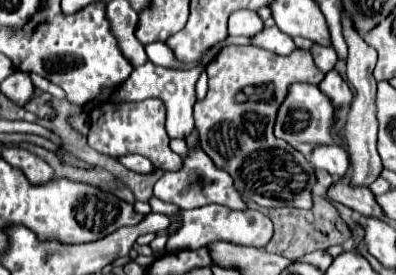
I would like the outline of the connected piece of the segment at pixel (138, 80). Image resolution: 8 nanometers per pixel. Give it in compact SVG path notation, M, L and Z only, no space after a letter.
M146 61L144 65L136 67L130 75L130 81L126 81L126 85L122 85L122 89L114 91L112 101L114 103L130 103L130 101L144 101L148 97L158 97L164 101L166 105L166 122L165 128L170 137L180 137L184 139L192 129L194 129L194 119L192 119L192 105L196 103L194 97L194 85L200 77L204 69L182 69L182 71L174 71L174 69L164 69L164 67L156 67L154 63Z

